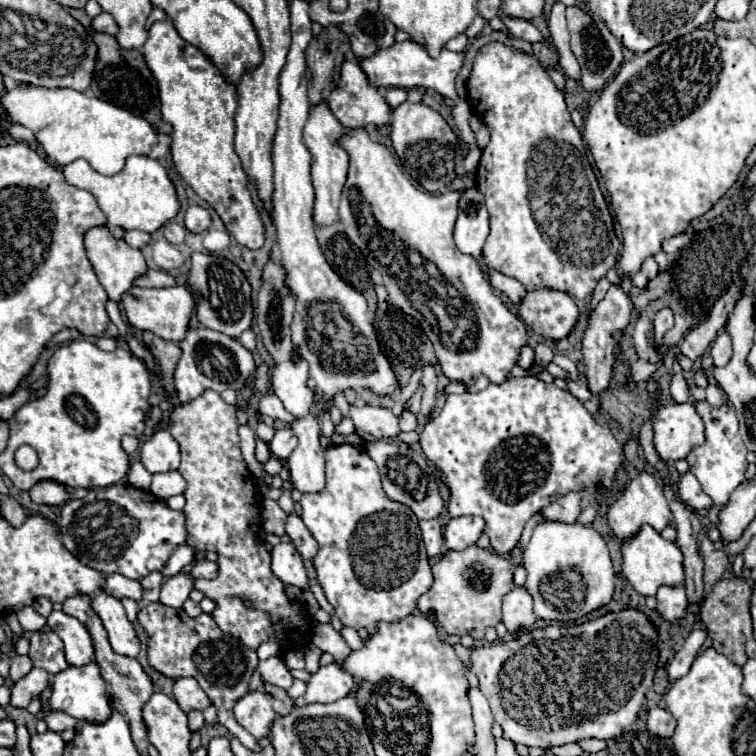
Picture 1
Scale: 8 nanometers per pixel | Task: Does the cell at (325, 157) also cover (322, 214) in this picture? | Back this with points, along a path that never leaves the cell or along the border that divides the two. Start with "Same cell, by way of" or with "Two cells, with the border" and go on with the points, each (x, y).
Same cell, by way of (323, 186)

